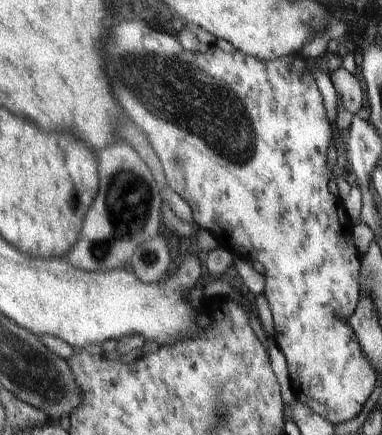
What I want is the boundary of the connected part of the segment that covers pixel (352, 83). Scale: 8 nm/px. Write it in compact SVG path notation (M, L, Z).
M339 67L329 75L335 91L342 102L342 106L353 115L356 115L364 100L364 90L356 74L350 73L346 68Z

